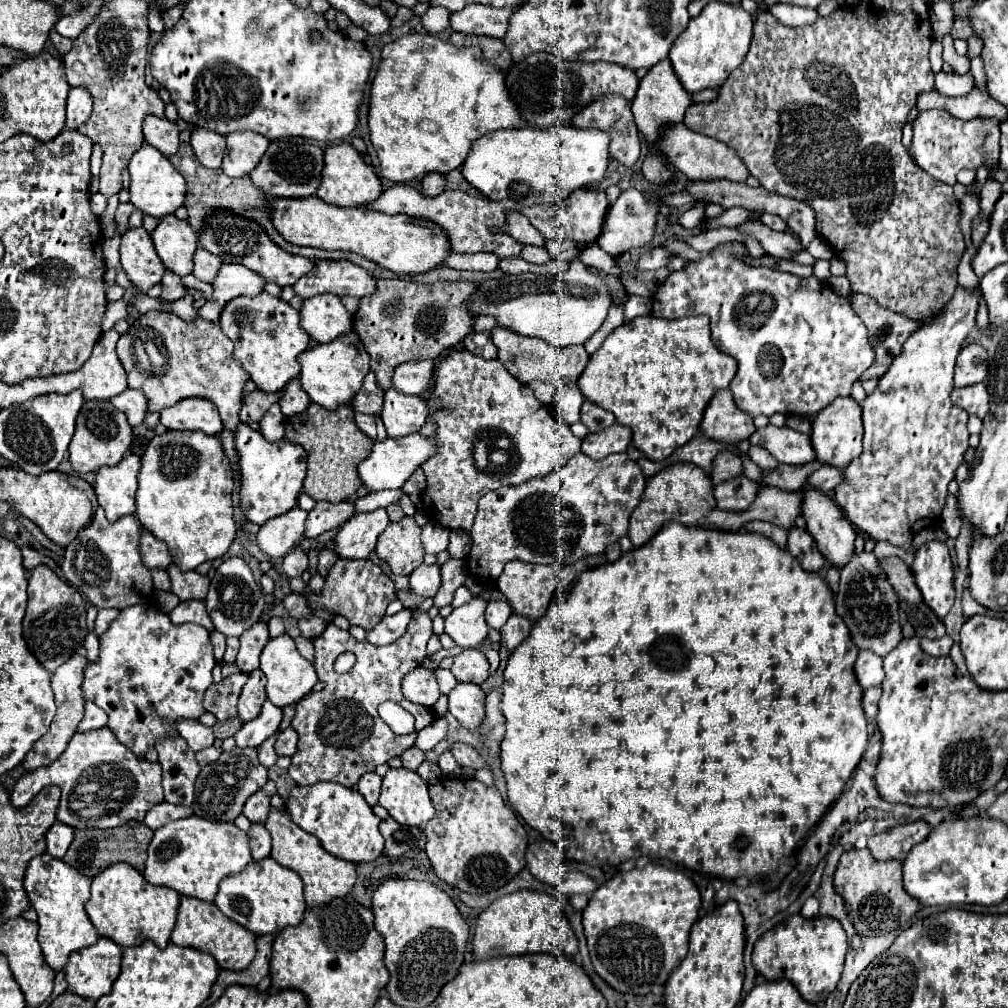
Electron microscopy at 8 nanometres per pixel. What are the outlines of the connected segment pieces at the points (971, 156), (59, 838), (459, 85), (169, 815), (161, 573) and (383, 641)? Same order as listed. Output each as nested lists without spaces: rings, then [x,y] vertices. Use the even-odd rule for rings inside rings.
[[[932,109],[922,111],[914,121],[914,139],[912,139],[912,157],[920,169],[930,173],[932,177],[940,179],[946,185],[956,185],[956,175],[960,169],[980,169],[986,165],[986,169],[992,169],[998,165],[1000,155],[1000,121],[998,119],[972,119],[972,121],[960,121],[954,119],[950,113]]]
[[[54,821],[54,825],[46,833],[48,855],[52,855],[54,859],[62,859],[70,847],[70,843],[72,843],[72,837],[74,837],[74,829],[70,825]]]
[[[404,35],[382,49],[382,61],[372,81],[368,125],[372,145],[378,151],[382,177],[396,183],[408,183],[422,179],[430,171],[446,175],[452,169],[458,169],[466,161],[474,139],[494,129],[528,125],[528,121],[520,117],[520,109],[516,109],[516,103],[508,93],[506,71],[488,63],[480,49],[456,47],[434,35]]]
[[[158,803],[154,805],[148,813],[146,813],[146,819],[144,823],[156,831],[160,829],[162,825],[166,825],[168,821],[176,821],[176,819],[184,819],[184,817],[190,817],[192,815],[192,809],[190,807],[178,807],[178,805],[172,805],[172,803]]]
[[[152,569],[152,579],[154,579],[154,587],[160,591],[170,591],[170,577],[164,569]]]
[[[402,609],[396,615],[386,615],[366,633],[366,641],[372,645],[388,645],[406,633],[408,621],[412,617],[410,609]]]

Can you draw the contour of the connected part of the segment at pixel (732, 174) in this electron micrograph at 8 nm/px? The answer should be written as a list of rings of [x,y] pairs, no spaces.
[[[682,123],[672,125],[672,129],[668,129],[662,135],[660,149],[662,149],[664,157],[668,157],[668,161],[676,169],[680,169],[680,173],[684,173],[688,179],[698,179],[698,181],[730,179],[736,183],[744,183],[750,175],[744,161],[738,157],[738,153],[734,149],[730,149],[728,145],[724,145],[720,141],[714,141],[712,137],[702,137],[700,133],[694,133],[688,127],[684,127]]]

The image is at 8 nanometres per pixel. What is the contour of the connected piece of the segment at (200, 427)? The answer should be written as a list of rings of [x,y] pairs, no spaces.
[[[188,397],[168,409],[162,409],[160,423],[168,429],[202,431],[206,435],[218,435],[222,431],[216,405],[212,405],[212,401],[204,401],[204,397]]]

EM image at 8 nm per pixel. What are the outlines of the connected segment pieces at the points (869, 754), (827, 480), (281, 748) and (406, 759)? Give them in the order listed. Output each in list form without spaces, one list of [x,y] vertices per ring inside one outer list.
[[[874,729],[872,737],[870,737],[870,741],[868,741],[864,759],[866,759],[866,761],[872,761],[872,763],[878,763],[878,757],[880,757],[880,731]]]
[[[824,465],[824,467],[820,467],[820,469],[816,469],[810,477],[808,477],[808,481],[804,483],[806,487],[810,485],[810,487],[816,487],[818,491],[822,491],[822,493],[832,493],[834,491],[834,487],[838,485],[842,481],[842,473],[840,473],[840,469],[836,469],[836,467],[830,467],[830,465]]]
[[[288,727],[286,731],[280,731],[276,735],[276,753],[282,757],[292,757],[296,753],[296,741],[298,741],[298,735],[294,733],[292,727]]]
[[[410,747],[408,751],[404,751],[404,753],[402,753],[402,757],[400,757],[400,759],[402,759],[402,765],[404,765],[406,769],[416,771],[416,769],[420,767],[420,763],[424,761],[424,757],[426,757],[426,755],[424,755],[424,751],[420,751],[418,747]]]

